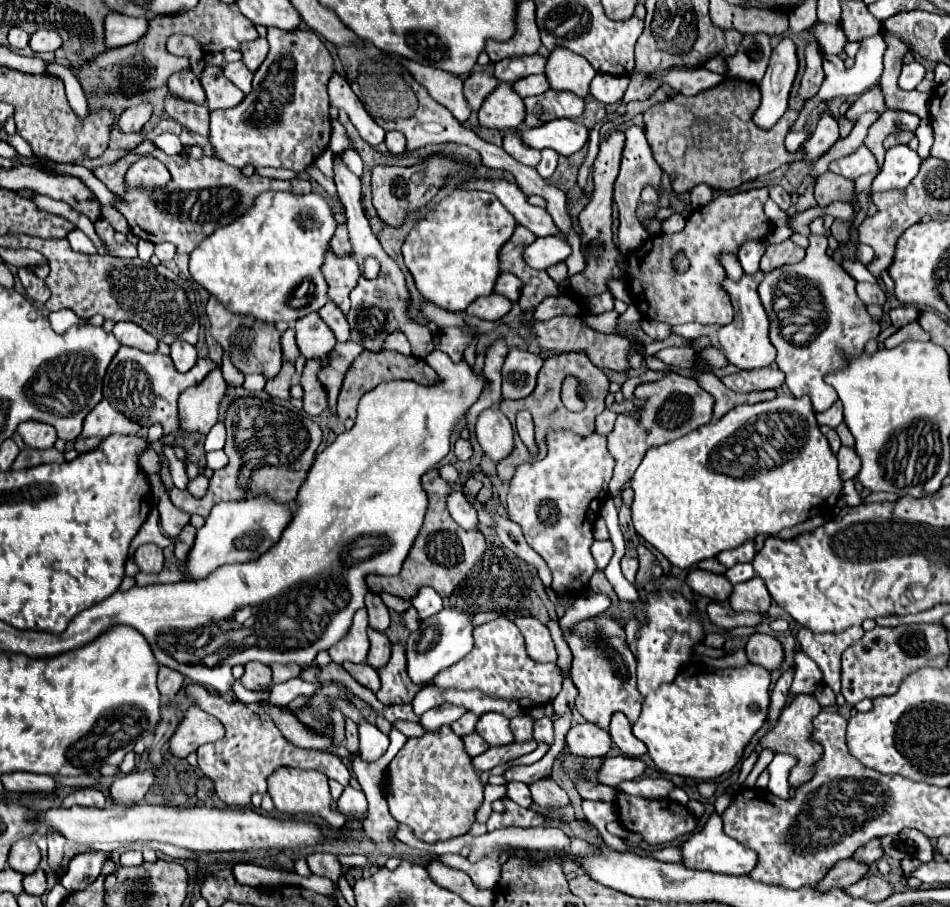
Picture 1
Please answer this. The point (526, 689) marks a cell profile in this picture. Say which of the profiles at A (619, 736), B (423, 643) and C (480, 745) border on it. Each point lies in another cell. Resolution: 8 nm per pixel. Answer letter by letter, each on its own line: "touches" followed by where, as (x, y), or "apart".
A: apart
B: touches (461, 658)
C: apart

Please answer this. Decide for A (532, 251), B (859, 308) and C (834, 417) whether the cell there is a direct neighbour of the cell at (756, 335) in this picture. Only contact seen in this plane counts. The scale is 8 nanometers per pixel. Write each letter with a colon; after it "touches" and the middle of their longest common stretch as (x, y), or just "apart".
A: apart
B: touches (767, 317)
C: apart

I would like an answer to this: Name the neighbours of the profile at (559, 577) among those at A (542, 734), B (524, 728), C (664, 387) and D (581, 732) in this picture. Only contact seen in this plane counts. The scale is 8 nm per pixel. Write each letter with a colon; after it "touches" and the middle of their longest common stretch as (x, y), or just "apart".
A: apart
B: apart
C: touches (613, 466)
D: apart

